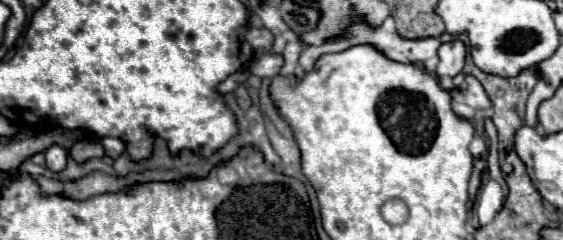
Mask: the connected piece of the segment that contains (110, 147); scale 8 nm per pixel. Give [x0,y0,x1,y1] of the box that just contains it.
[102,137,125,160]

